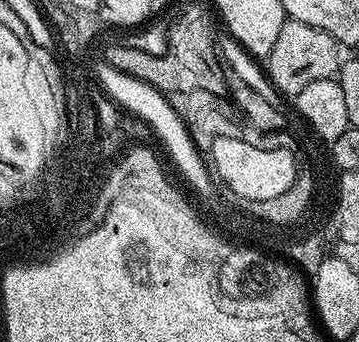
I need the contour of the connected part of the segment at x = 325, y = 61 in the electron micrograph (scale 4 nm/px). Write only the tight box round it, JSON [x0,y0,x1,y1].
[265,19,340,99]

